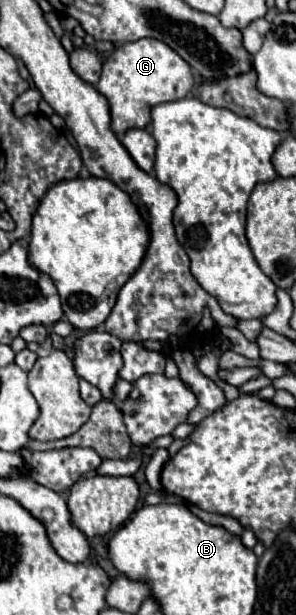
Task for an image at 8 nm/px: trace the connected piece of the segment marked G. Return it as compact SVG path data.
M139 39L117 47L103 63L103 73L97 83L97 91L109 101L111 129L115 135L123 135L127 129L135 127L145 129L151 123L151 109L155 105L183 99L191 89L191 67L159 39Z

